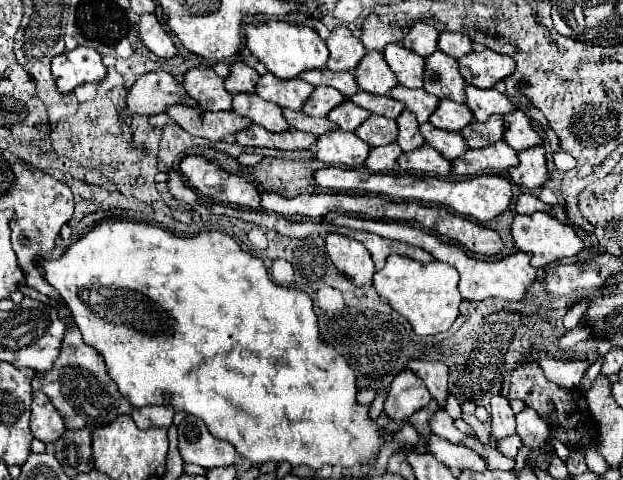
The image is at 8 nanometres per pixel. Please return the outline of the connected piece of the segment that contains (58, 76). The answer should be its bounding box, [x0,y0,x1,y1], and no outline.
[52,47,106,93]

